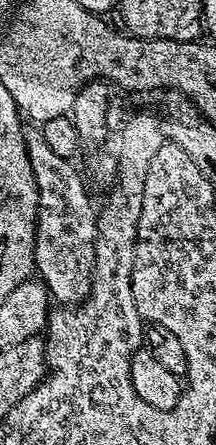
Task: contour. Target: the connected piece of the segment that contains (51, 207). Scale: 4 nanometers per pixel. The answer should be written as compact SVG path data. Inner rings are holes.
M31 123L24 126L24 145L28 151L28 160L31 162L32 175L35 177L38 193L36 241L33 250L34 270L38 273L40 280L46 284L56 304L76 306L89 296L90 287L93 284L97 209L91 203L83 179L74 166L75 163L70 159L56 156L44 140L43 133L38 126Z

